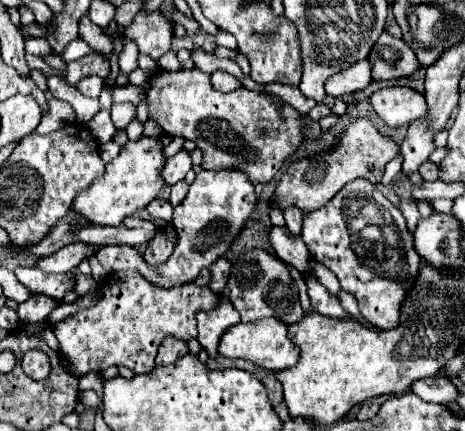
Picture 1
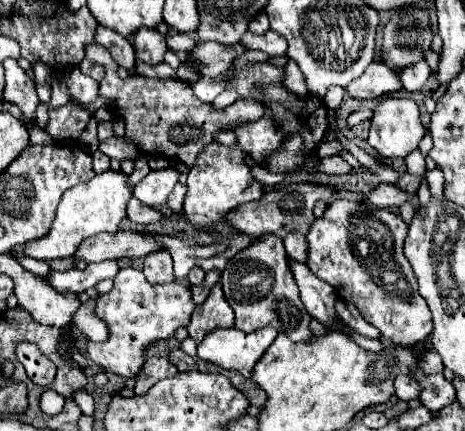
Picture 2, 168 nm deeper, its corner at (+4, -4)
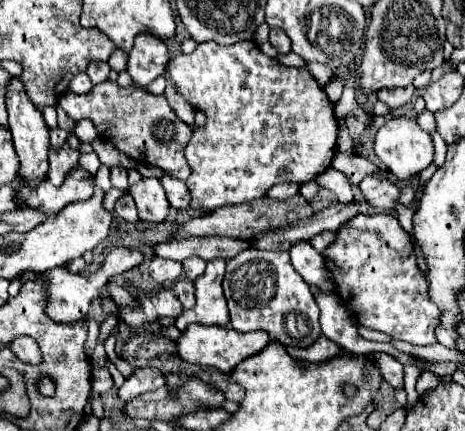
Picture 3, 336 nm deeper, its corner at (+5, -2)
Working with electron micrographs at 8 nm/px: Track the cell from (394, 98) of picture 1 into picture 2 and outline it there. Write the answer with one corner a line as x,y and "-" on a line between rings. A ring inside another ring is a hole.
386,98
374,108
374,116
370,118
370,136
368,144
382,156
390,160
402,160
406,158
422,140
424,126
420,122
420,110
414,100
396,100

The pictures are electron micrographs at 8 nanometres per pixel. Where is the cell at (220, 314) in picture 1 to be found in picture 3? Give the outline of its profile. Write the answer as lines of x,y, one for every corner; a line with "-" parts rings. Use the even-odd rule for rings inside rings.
213,260
207,264
205,274
193,282
195,308
181,312
181,316
175,320
175,326
179,330
185,330
185,326
189,324
217,324
217,326
229,324
229,312
221,288
223,274
225,260

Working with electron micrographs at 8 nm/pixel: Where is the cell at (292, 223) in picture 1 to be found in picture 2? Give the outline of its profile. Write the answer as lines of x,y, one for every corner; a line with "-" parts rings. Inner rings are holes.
290,232
286,238
284,238
284,246
286,246
286,252
290,258
298,260
298,262
306,262
306,238
304,234
300,232

